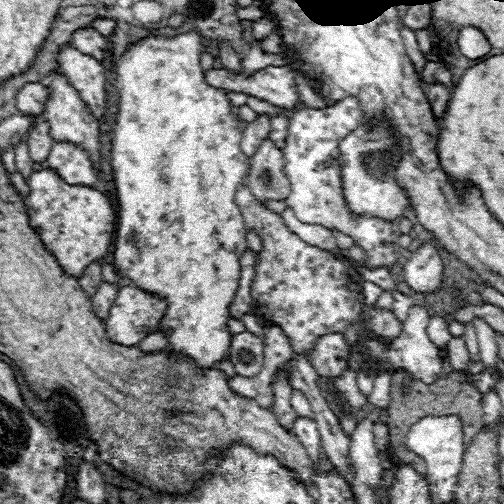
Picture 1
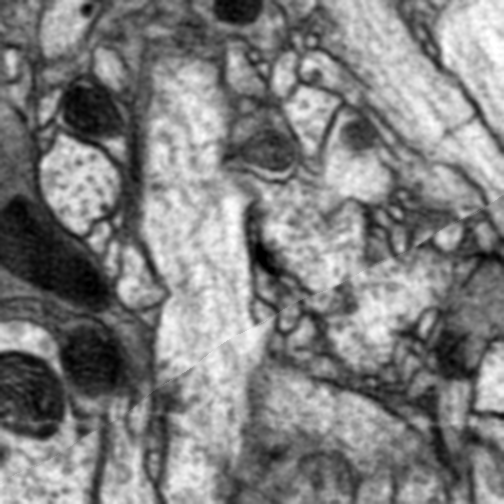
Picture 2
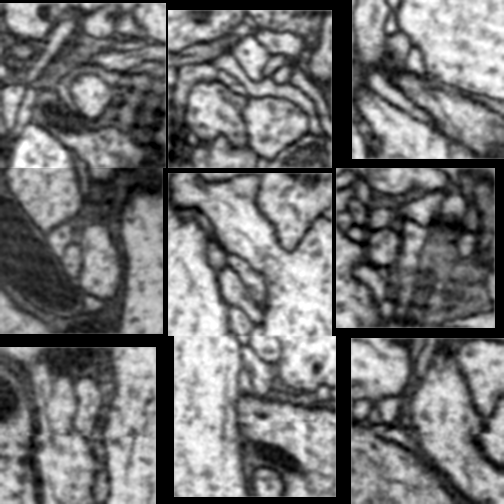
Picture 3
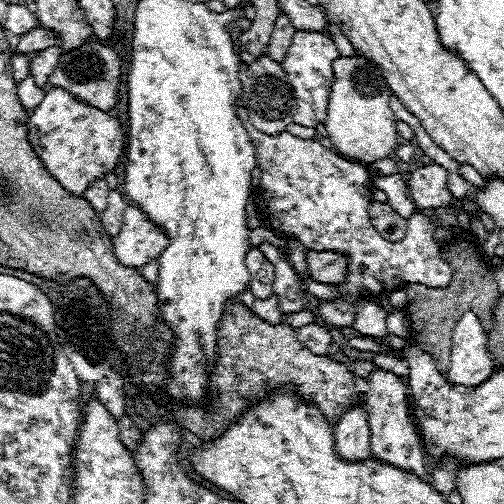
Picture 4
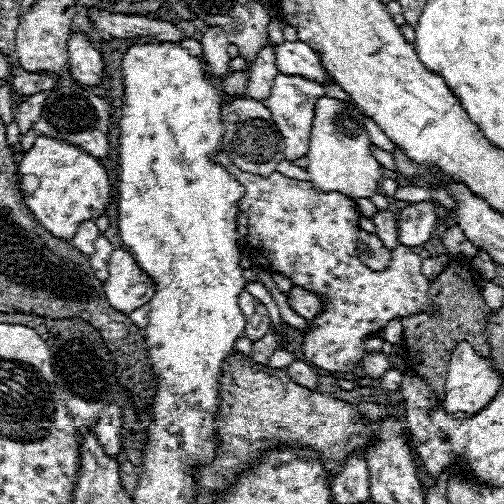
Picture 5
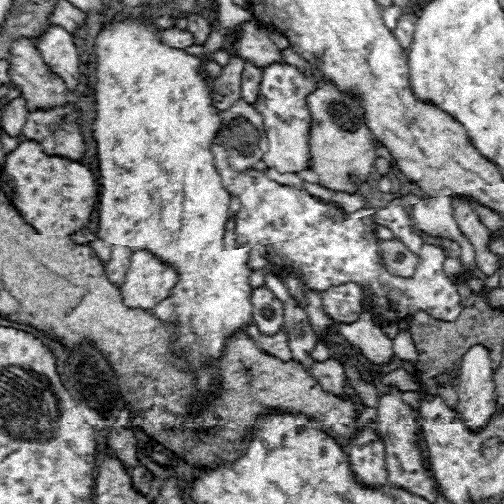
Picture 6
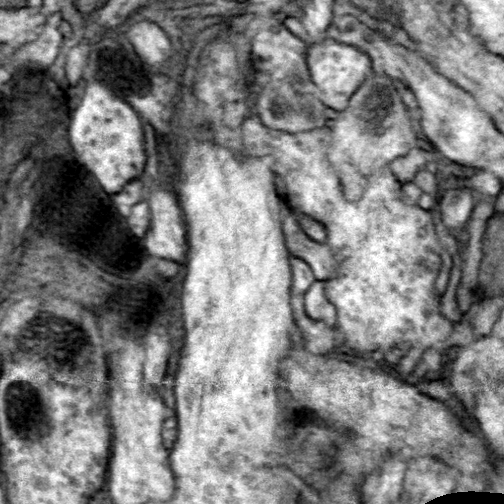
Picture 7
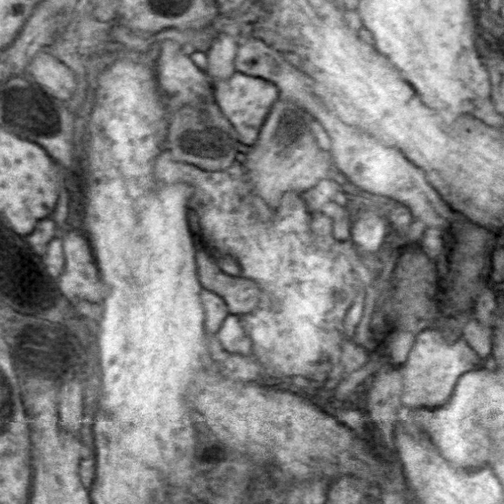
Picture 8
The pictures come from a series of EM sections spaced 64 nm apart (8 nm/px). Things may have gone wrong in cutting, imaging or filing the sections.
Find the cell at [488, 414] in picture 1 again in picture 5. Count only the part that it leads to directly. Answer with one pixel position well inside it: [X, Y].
[493, 293]

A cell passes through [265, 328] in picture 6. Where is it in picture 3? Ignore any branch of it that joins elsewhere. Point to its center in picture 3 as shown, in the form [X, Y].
[240, 324]

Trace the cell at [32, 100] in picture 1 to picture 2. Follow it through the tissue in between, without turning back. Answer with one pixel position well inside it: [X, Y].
[11, 63]

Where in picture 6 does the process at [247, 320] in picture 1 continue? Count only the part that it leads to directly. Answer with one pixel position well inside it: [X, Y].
[301, 332]

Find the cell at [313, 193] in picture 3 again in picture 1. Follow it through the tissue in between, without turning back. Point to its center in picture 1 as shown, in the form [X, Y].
[368, 161]

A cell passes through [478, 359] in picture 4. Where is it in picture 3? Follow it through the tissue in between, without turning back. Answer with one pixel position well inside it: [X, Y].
[486, 364]

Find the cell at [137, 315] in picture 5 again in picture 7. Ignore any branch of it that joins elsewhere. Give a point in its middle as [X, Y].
[166, 268]

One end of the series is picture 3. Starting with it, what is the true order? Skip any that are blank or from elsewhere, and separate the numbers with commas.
3, 7, 8, 2, 5, 4, 6, 1

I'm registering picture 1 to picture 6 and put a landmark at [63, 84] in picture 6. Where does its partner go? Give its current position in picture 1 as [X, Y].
[92, 112]

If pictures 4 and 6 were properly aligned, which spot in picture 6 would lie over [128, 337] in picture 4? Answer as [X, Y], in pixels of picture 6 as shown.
[138, 380]

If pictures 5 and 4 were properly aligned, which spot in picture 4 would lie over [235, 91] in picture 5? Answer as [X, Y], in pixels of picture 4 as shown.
[251, 50]

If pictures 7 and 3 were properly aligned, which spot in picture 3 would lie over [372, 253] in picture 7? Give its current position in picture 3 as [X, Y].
[309, 299]

